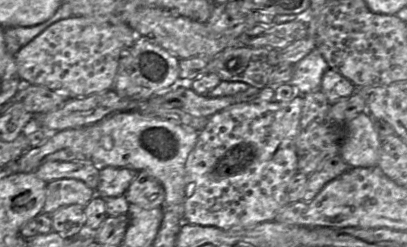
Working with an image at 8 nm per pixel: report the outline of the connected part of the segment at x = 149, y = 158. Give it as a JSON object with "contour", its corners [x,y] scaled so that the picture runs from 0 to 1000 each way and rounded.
{"contour":[[[327,449],[280,457],[204,518],[214,530],[211,632],[238,680],[275,672],[366,700],[400,753],[405,777],[400,842],[418,846],[450,887],[455,668],[484,579],[486,530]]]}

